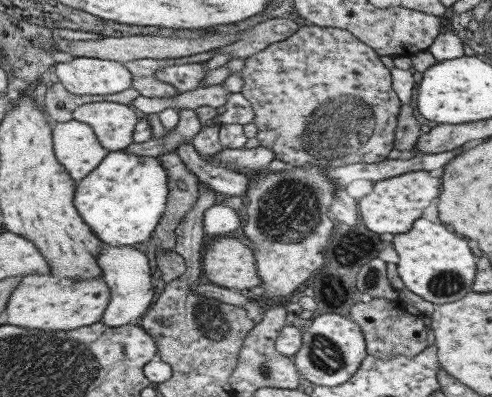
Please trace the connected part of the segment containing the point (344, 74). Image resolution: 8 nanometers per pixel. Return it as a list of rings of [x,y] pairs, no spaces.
[[[301,23],[294,34],[280,41],[274,41],[261,51],[246,57],[244,66],[240,70],[242,77],[242,88],[239,93],[248,100],[252,107],[252,124],[257,128],[256,139],[260,141],[260,146],[272,149],[275,159],[288,163],[289,166],[313,165],[319,168],[336,168],[348,166],[350,164],[377,164],[386,160],[386,155],[393,149],[393,131],[395,127],[396,115],[400,109],[400,102],[395,92],[392,90],[392,80],[390,70],[388,70],[370,46],[362,44],[360,40],[354,38],[350,32],[336,28],[314,26],[312,24]]]

